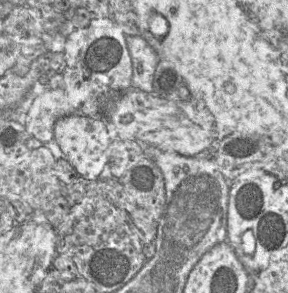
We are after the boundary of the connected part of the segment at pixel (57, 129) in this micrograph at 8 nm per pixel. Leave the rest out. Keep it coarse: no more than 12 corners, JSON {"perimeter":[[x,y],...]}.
{"perimeter":[[60,117],[54,139],[79,176],[106,170],[114,133],[104,118]]}

